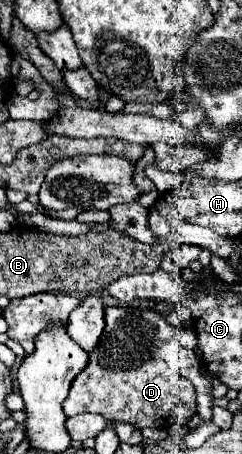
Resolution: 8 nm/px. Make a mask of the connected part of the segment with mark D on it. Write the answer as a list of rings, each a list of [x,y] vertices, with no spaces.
[[[107,307],[103,335],[99,337],[97,347],[89,353],[87,367],[71,383],[63,403],[65,415],[99,413],[113,421],[135,423],[139,429],[165,429],[177,423],[187,423],[197,412],[203,420],[211,421],[213,404],[209,395],[212,385],[201,376],[202,363],[193,349],[174,344],[174,351],[169,351],[169,343],[165,342],[175,335],[177,329],[171,327],[161,313],[149,309]]]

